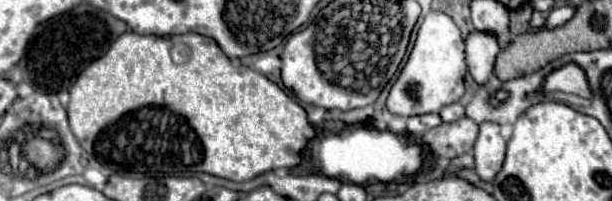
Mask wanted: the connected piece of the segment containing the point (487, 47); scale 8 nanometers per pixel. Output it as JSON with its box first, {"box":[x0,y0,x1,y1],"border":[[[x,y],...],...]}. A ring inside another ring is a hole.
{"box":[466,31,500,83],"border":[[[472,31],[466,37],[466,65],[476,83],[486,83],[500,53],[500,43],[492,31]]]}

